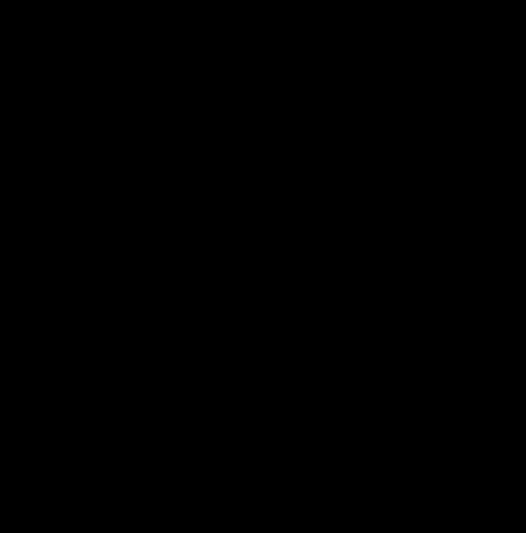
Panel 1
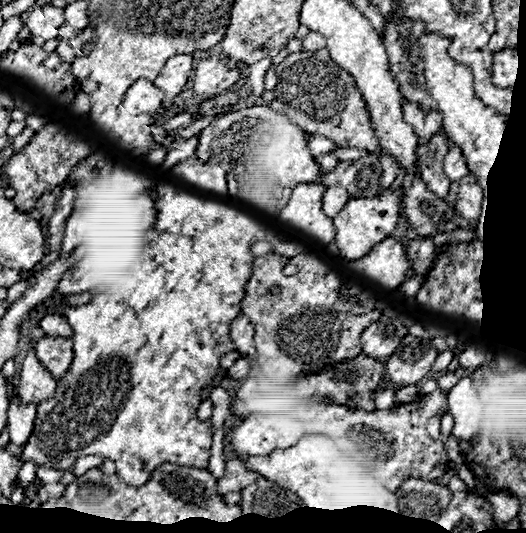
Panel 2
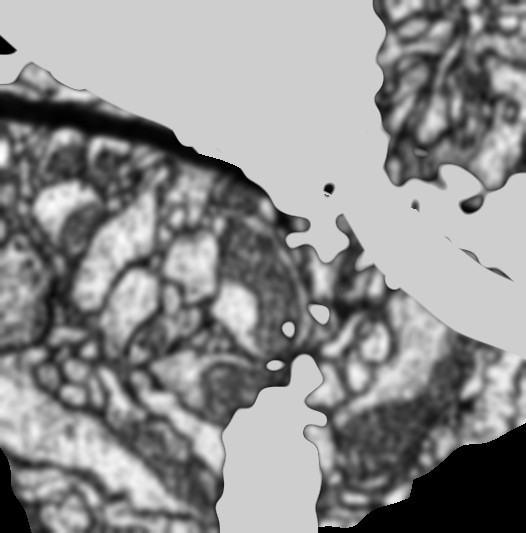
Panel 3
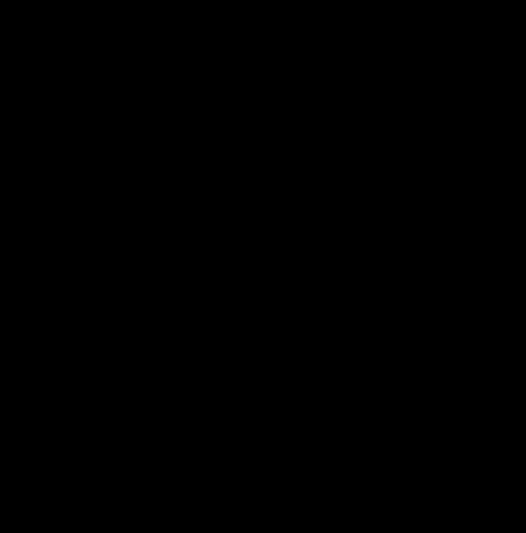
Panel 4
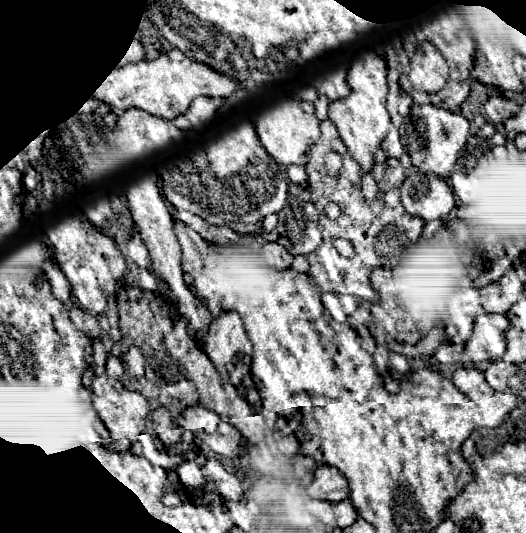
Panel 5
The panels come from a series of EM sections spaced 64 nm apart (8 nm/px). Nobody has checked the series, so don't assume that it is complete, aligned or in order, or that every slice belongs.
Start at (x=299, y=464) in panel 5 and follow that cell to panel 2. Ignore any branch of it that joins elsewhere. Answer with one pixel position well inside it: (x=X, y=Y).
(x=56, y=326)

